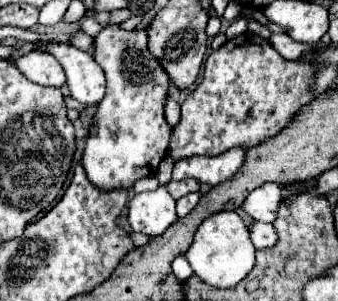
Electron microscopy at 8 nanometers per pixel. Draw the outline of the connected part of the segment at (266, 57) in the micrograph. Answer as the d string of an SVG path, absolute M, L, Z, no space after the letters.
M244 32L228 40L220 50L212 52L204 64L202 82L182 104L182 120L172 130L170 152L174 160L190 158L190 156L218 156L230 148L242 146L244 150L266 142L280 130L284 130L292 118L302 110L302 106L310 104L314 96L314 70L318 70L322 62L290 62L284 60L268 40L258 34Z

